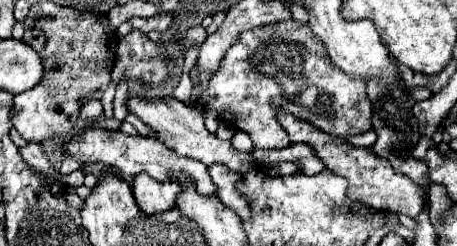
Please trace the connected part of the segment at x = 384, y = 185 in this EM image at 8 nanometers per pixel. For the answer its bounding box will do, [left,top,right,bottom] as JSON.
[277,111,429,219]

